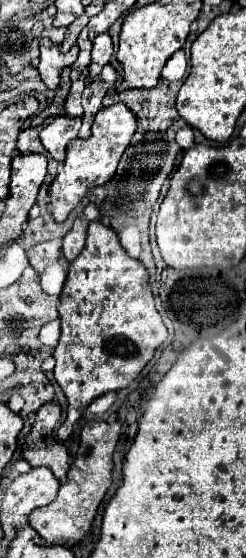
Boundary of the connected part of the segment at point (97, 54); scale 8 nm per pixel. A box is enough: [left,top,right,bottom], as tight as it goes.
[88,32,112,78]

